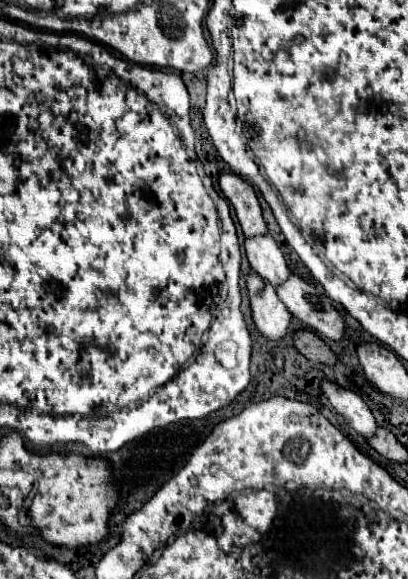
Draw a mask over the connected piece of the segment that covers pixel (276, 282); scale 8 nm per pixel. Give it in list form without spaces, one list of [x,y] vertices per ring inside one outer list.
[[[260,236],[254,240],[246,240],[244,244],[248,262],[254,272],[258,272],[266,282],[270,282],[274,288],[284,284],[290,276],[290,270],[286,266],[286,260],[272,240],[272,236]]]

